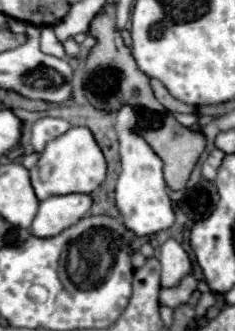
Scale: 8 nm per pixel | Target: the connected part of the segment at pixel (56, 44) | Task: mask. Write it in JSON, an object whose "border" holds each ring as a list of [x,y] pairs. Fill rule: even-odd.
{"border":[[[53,25],[41,27],[41,49],[43,49],[43,53],[49,53],[49,55],[55,55],[55,57],[61,57],[61,59],[67,57],[61,41],[55,37]]]}

